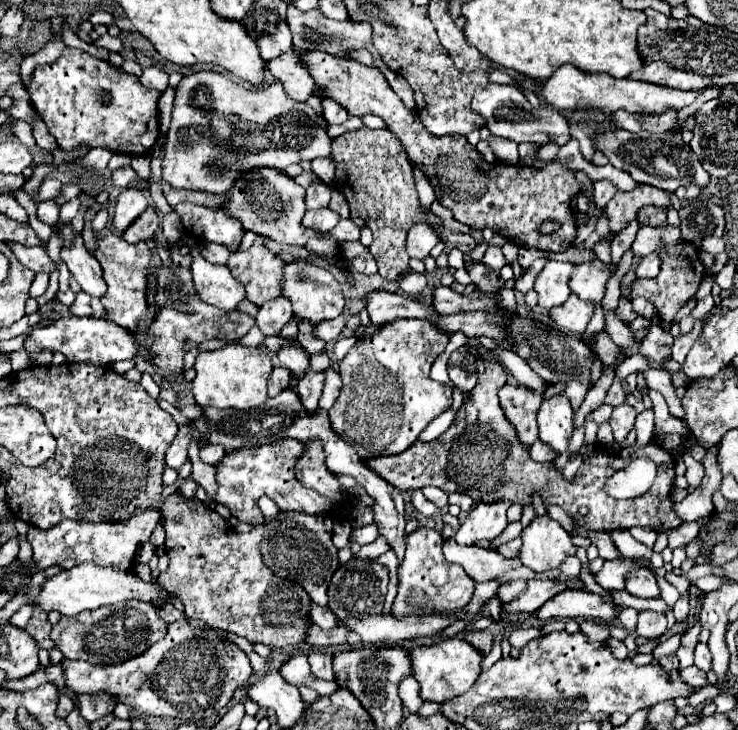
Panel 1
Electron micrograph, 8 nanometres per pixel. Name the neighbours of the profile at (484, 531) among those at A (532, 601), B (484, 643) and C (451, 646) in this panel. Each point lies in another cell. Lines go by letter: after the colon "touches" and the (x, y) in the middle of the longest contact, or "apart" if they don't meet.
A: apart
B: apart
C: apart

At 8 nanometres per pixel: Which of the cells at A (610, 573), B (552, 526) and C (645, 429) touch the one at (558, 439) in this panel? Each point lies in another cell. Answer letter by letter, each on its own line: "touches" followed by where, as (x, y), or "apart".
A: apart
B: apart
C: apart

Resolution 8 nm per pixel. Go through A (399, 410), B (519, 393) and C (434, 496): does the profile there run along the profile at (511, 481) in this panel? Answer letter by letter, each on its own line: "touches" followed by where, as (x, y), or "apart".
A: touches (393, 454)
B: touches (507, 418)
C: touches (438, 488)

